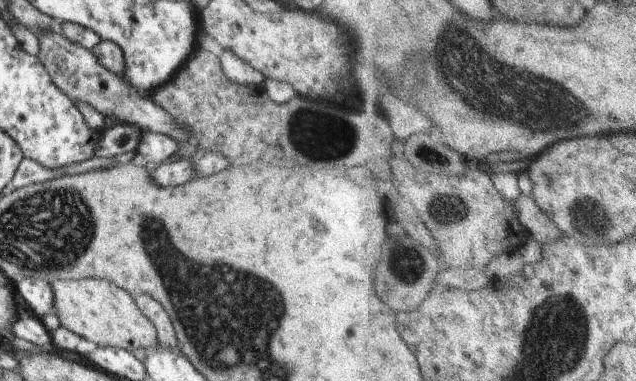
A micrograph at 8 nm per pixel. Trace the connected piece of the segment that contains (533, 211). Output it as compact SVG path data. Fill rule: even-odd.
M522 194L517 200L517 207L524 219L524 225L530 229L531 237L541 245L563 236L559 225L547 212L544 212L534 194Z

